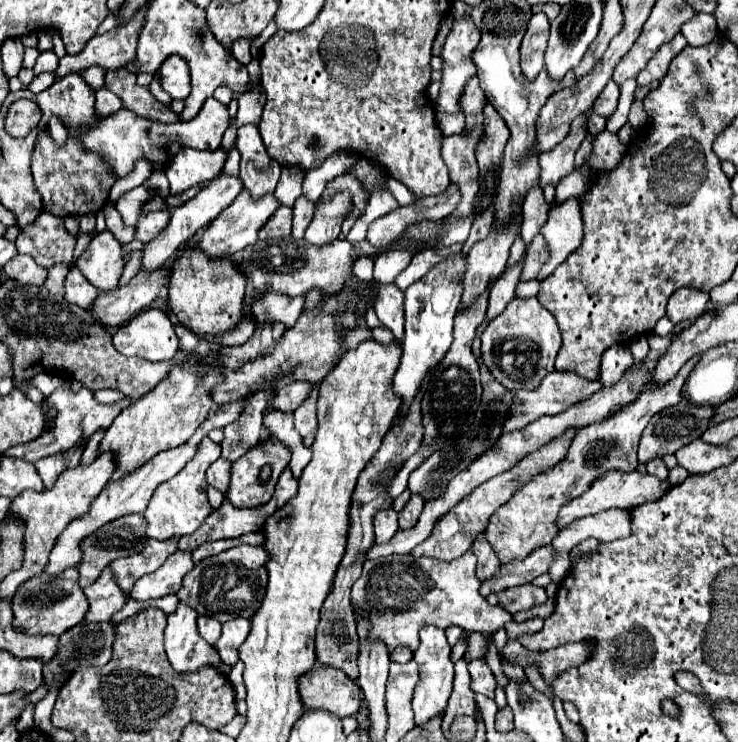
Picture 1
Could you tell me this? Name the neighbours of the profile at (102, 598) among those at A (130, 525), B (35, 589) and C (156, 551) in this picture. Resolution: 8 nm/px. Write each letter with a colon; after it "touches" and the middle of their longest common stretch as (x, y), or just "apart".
A: touches (96, 578)
B: touches (88, 603)
C: touches (117, 581)

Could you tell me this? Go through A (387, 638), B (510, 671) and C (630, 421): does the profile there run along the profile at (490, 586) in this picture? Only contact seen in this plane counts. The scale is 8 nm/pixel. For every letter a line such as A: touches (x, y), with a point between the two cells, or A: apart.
A: touches (479, 592)
B: apart
C: touches (527, 555)

